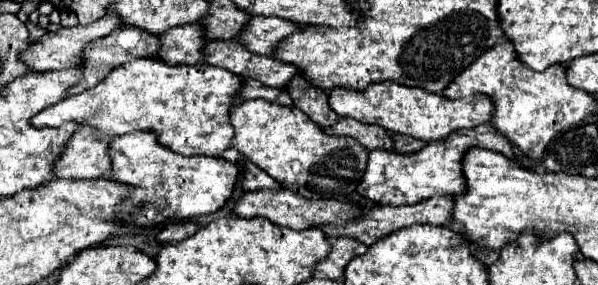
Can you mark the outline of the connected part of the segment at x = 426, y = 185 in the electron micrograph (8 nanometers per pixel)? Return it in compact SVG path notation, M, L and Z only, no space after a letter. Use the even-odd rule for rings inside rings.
M461 129L449 135L445 141L427 143L421 151L411 155L399 155L385 149L369 152L367 167L356 192L375 203L387 203L395 207L415 205L433 195L457 195L459 191L463 191L461 157L467 147L494 147L495 151L517 160L513 154L513 146L499 133L479 134L474 129Z

